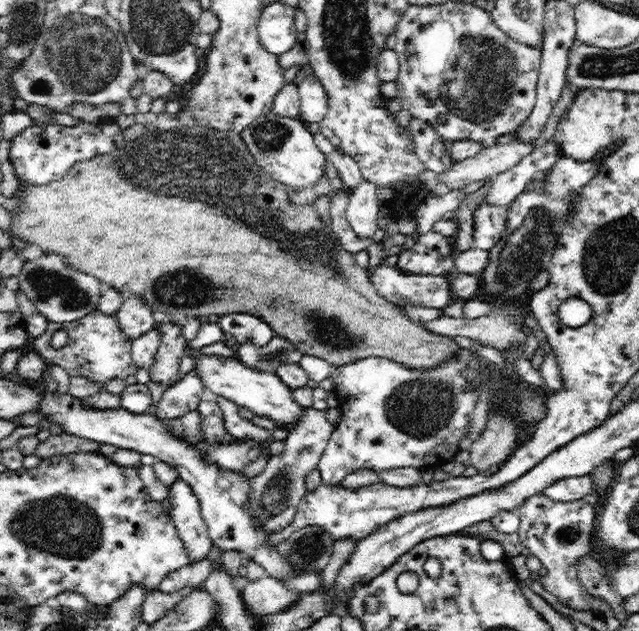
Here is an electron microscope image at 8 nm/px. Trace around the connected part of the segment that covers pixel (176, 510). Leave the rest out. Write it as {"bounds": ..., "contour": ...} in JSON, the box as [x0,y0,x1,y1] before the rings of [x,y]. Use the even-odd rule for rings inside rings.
{"bounds":[169,478,212,563],"contour":[[[181,478],[169,486],[170,516],[176,526],[179,538],[184,542],[188,558],[191,563],[207,559],[207,554],[212,550],[212,540],[208,537],[208,528],[201,514],[199,499],[192,488]]]}

